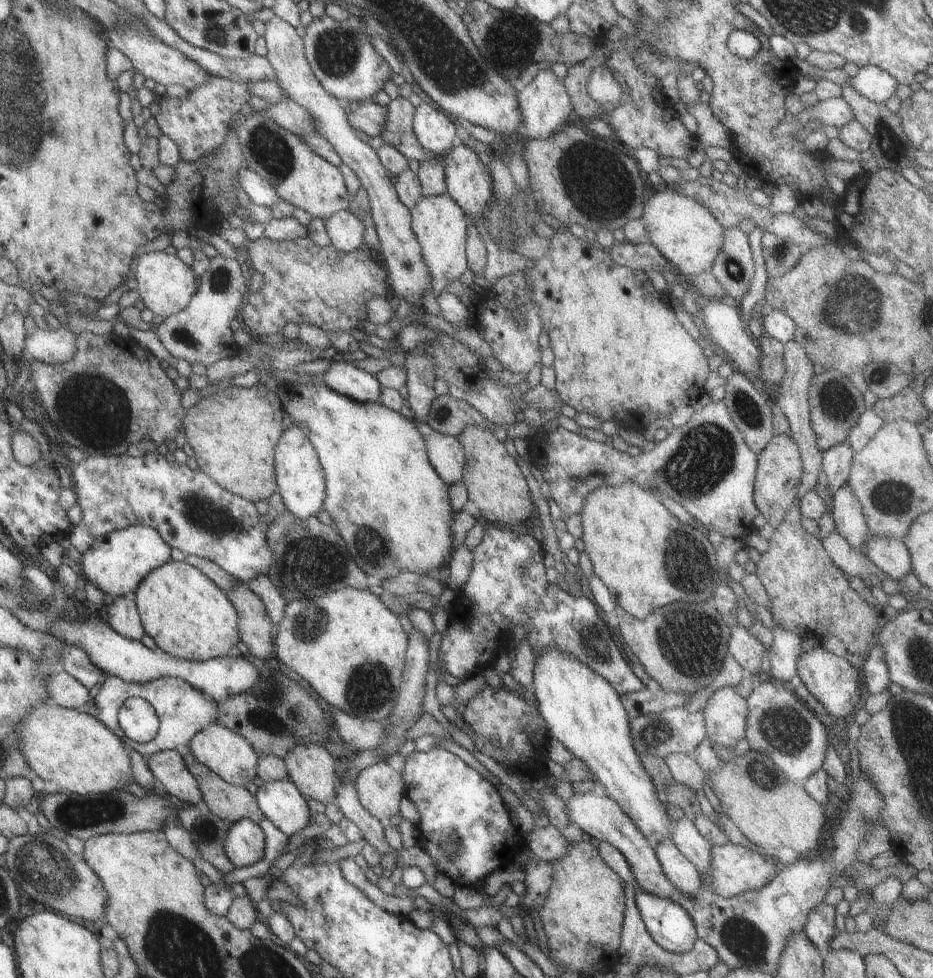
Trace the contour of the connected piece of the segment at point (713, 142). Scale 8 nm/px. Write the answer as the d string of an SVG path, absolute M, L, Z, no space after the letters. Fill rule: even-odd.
M698 100L696 104L686 106L686 114L694 116L698 123L698 130L694 135L695 146L692 154L687 158L688 164L698 169L704 161L704 148L720 146L729 150L733 140L731 139L730 130L714 116L709 104L704 104L704 102Z

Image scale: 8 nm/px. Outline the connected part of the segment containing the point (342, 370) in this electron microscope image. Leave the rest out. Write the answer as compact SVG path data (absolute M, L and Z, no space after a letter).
M330 360L330 366L322 380L330 390L358 402L375 403L382 394L383 386L374 375L350 364L350 361Z

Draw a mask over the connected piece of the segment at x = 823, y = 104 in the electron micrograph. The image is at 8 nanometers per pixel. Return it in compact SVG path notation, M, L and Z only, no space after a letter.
M836 97L825 101L819 101L814 106L805 108L800 114L805 121L818 120L822 124L828 124L840 129L853 119L852 108L844 98Z

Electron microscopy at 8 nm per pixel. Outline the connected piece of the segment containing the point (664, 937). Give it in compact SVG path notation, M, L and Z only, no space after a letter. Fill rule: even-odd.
M636 885L634 902L652 940L672 953L685 953L699 938L689 912L673 900L644 892Z

